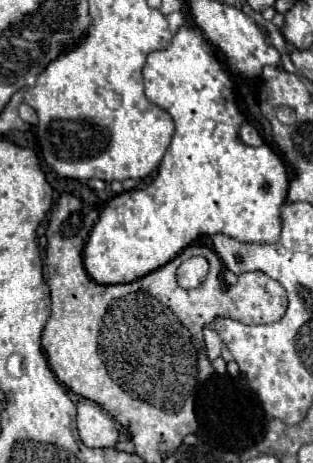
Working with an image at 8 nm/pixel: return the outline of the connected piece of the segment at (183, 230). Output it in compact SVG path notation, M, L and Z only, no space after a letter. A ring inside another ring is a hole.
M189 26L181 28L167 50L147 58L143 78L145 96L173 116L175 136L157 178L143 190L113 196L101 210L83 248L83 266L89 276L97 284L139 280L171 262L201 234L221 232L241 242L277 242L279 206L289 186L287 166L245 122L235 104L233 82L203 34ZM263 184L269 184L269 190L263 190Z

